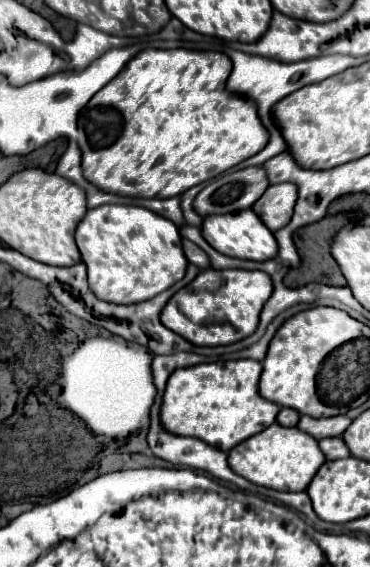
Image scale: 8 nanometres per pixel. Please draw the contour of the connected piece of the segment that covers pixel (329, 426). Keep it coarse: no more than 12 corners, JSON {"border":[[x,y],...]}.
{"border":[[300,417],[298,427],[314,439],[342,435],[352,419]]}

